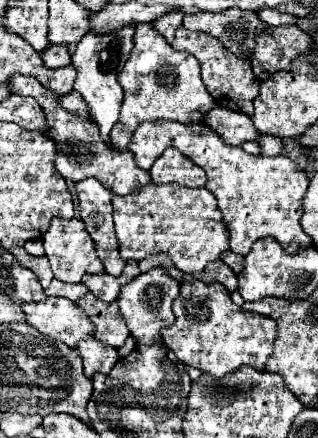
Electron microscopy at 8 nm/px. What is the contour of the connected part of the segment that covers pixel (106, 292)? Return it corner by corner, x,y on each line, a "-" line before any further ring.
128,261
126,267
124,267
124,273
120,277
112,277
108,273
102,273
102,275
84,275
82,277
82,283
96,295
100,297
102,301
110,303
114,301
118,295
120,295
120,289
140,273
138,269
138,261

